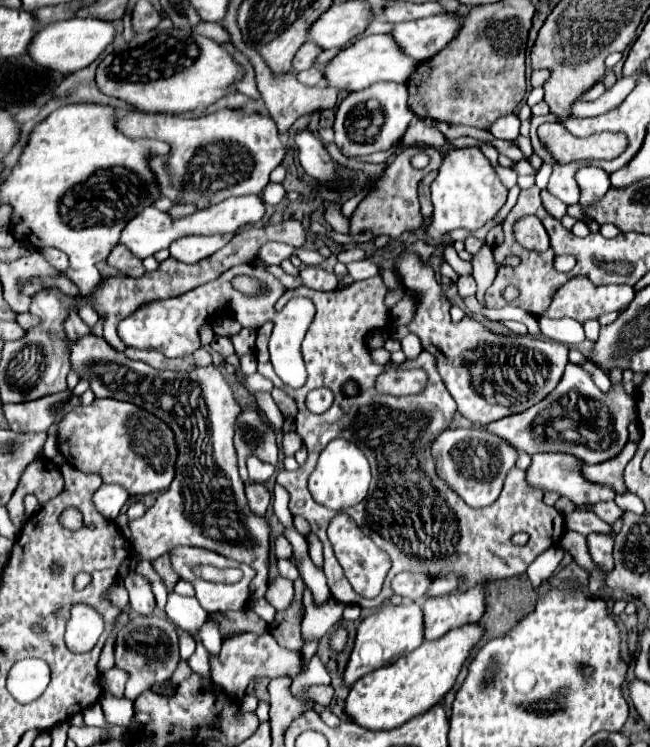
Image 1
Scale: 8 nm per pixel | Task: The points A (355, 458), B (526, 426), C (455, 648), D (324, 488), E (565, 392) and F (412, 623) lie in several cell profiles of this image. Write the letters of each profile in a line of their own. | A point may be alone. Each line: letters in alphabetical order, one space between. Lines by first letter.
A D
B E
C
F

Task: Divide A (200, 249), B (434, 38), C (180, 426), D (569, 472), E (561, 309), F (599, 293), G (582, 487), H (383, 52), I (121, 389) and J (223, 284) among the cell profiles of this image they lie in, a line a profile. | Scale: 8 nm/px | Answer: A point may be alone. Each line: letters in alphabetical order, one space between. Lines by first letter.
A
B
C I
D G
E F
H
J

